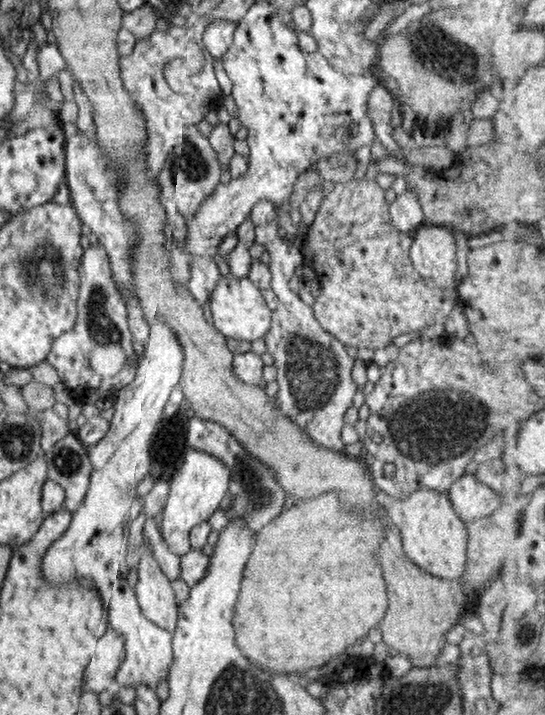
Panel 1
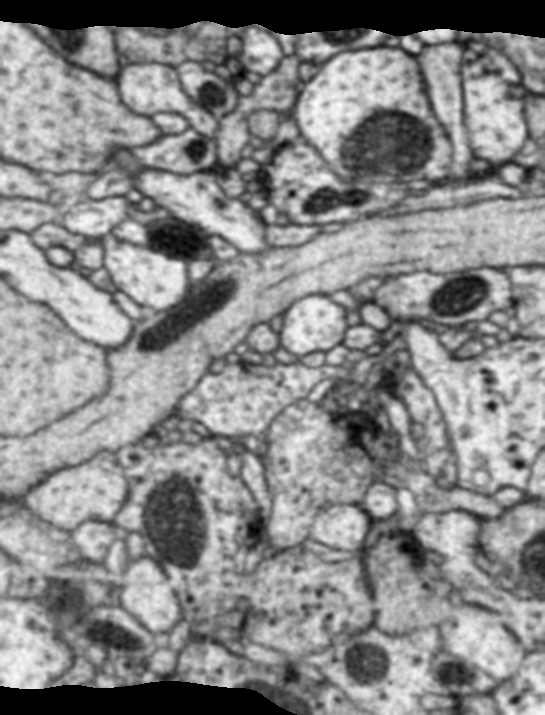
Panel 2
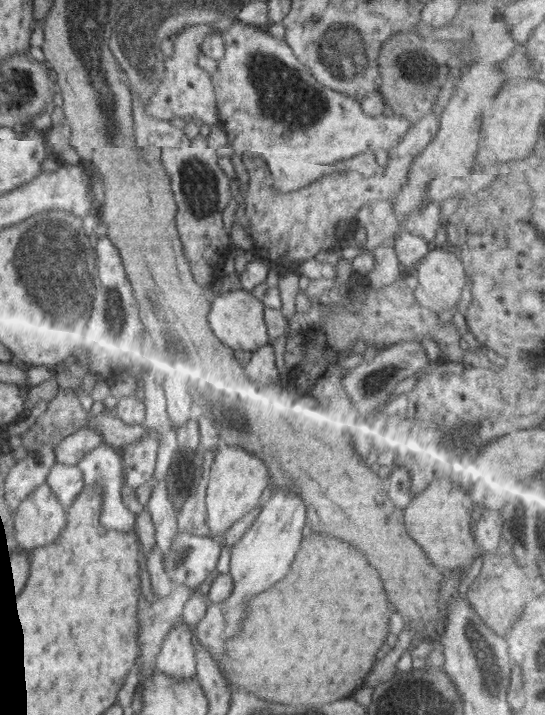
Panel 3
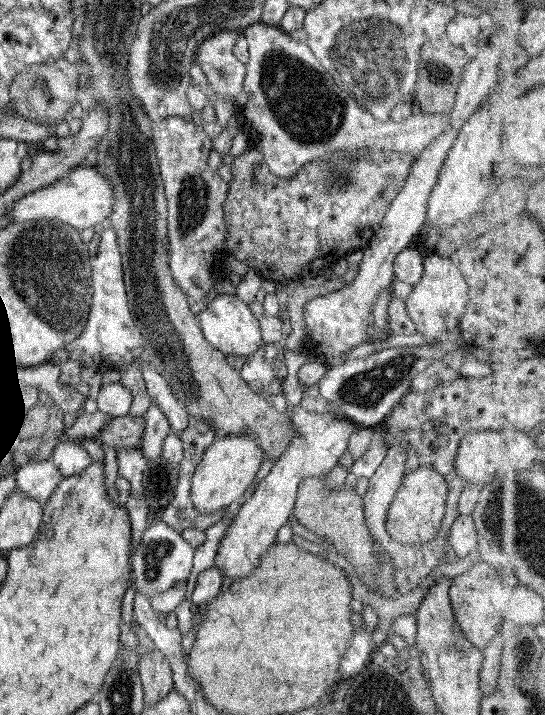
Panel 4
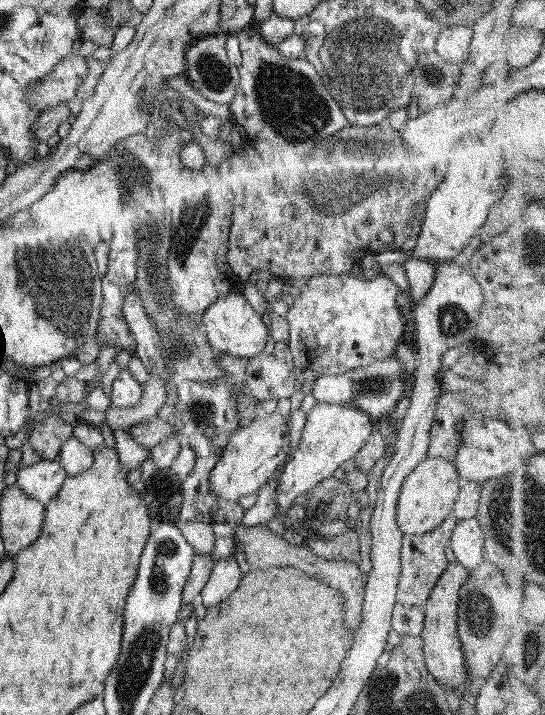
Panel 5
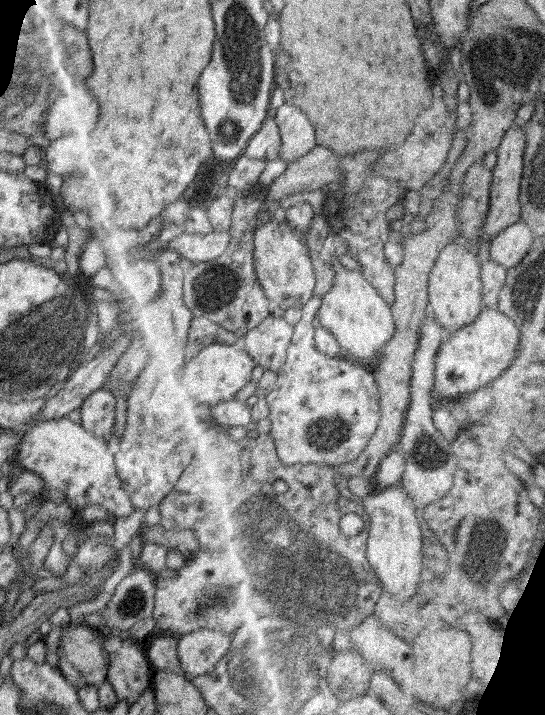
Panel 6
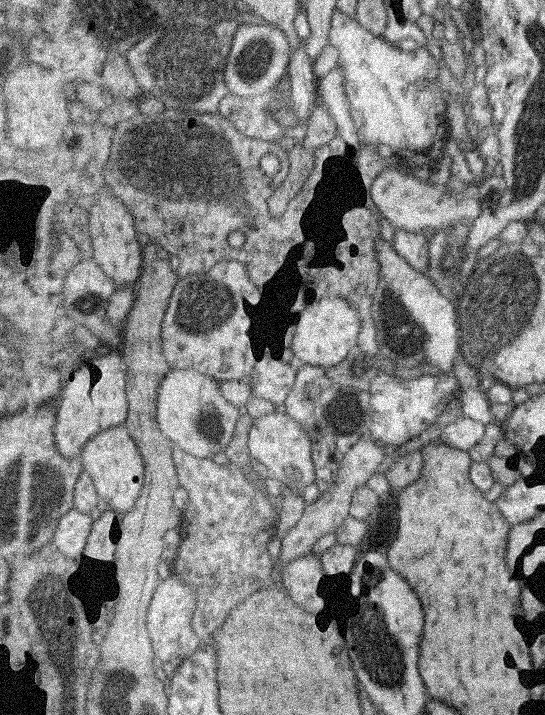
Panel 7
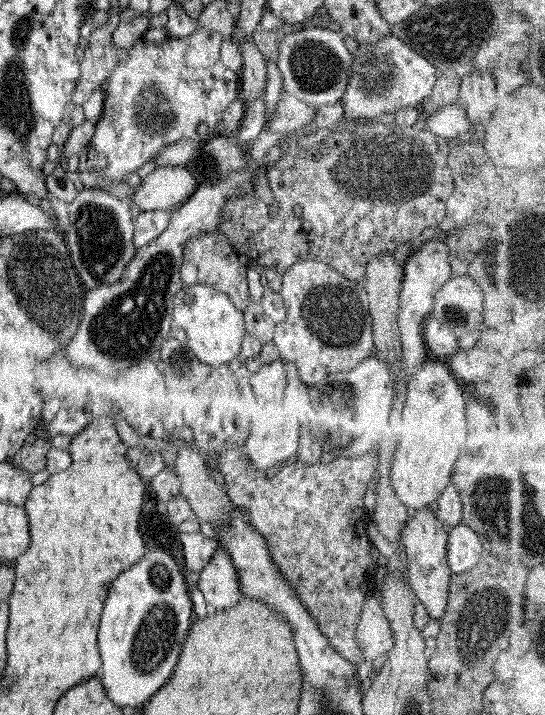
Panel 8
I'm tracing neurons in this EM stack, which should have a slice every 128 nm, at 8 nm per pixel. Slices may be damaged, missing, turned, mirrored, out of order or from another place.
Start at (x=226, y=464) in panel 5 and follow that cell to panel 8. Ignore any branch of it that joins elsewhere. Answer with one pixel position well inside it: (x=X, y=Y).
(x=275, y=436)

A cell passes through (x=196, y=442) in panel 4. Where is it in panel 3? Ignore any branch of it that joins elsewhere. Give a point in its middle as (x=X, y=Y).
(x=192, y=517)

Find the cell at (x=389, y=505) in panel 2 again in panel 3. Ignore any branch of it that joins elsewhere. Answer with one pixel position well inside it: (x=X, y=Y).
(x=410, y=248)

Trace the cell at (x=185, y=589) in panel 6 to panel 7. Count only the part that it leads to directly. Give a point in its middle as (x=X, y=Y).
(x=250, y=116)

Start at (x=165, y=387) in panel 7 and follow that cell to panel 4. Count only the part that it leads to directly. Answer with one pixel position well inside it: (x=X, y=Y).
(x=322, y=439)

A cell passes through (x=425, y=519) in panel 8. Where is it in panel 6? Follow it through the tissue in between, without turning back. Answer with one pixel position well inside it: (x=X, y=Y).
(x=506, y=210)

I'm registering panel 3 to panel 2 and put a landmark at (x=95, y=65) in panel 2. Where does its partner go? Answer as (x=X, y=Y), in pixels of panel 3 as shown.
(x=21, y=567)

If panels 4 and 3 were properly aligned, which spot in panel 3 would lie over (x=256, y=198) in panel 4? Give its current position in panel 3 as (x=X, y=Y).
(x=260, y=196)

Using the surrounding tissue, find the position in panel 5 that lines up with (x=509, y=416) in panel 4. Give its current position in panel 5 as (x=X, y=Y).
(x=518, y=414)

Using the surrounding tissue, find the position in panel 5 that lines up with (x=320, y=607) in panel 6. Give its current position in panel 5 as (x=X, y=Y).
(x=389, y=145)

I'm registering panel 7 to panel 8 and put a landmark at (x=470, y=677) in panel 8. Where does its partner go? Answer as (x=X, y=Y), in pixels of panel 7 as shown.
(x=57, y=661)

